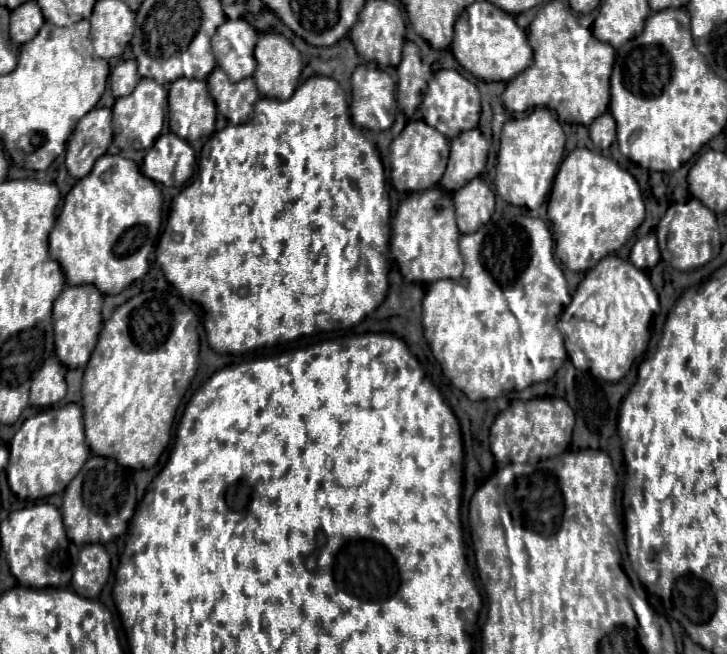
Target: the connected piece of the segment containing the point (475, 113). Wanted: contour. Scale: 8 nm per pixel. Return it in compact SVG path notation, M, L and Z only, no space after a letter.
M438 70L434 78L428 84L428 92L420 104L420 112L426 124L440 130L444 136L454 138L464 130L472 130L478 126L478 118L481 116L481 95L470 80L466 80L456 70Z

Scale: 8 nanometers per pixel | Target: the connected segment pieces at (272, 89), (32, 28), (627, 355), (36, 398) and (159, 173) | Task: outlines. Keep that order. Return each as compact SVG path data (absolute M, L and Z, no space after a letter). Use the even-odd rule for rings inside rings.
M263 32L259 34L254 56L258 62L254 72L258 92L268 98L288 100L302 74L302 58L294 44L280 34Z
M26 2L12 10L10 16L10 36L16 44L26 44L32 40L44 24L44 16L36 2Z
M610 254L602 258L584 276L574 294L574 300L558 320L558 330L564 336L564 344L574 368L590 370L590 374L594 374L604 382L618 382L628 374L636 356L640 356L646 350L650 340L651 324L659 310L659 297L648 272L636 270L628 260ZM576 326L578 326L578 340L574 332Z
M56 356L44 360L38 374L32 378L30 388L30 404L46 408L60 402L66 396L66 380L62 372L62 364Z
M172 132L162 134L148 150L142 172L166 187L183 187L192 180L197 158L190 144Z

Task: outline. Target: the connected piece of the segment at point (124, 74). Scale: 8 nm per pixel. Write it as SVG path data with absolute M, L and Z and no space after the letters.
M124 60L124 62L120 62L110 72L110 88L112 88L114 98L128 96L136 88L138 80L140 80L140 76L136 72L136 60Z

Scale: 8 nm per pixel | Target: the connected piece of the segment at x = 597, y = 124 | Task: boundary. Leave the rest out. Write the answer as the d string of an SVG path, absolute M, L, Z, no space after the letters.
M610 112L602 114L600 118L596 118L590 124L588 130L590 130L590 138L592 138L594 146L600 148L600 150L608 150L616 140L616 122L614 122Z

